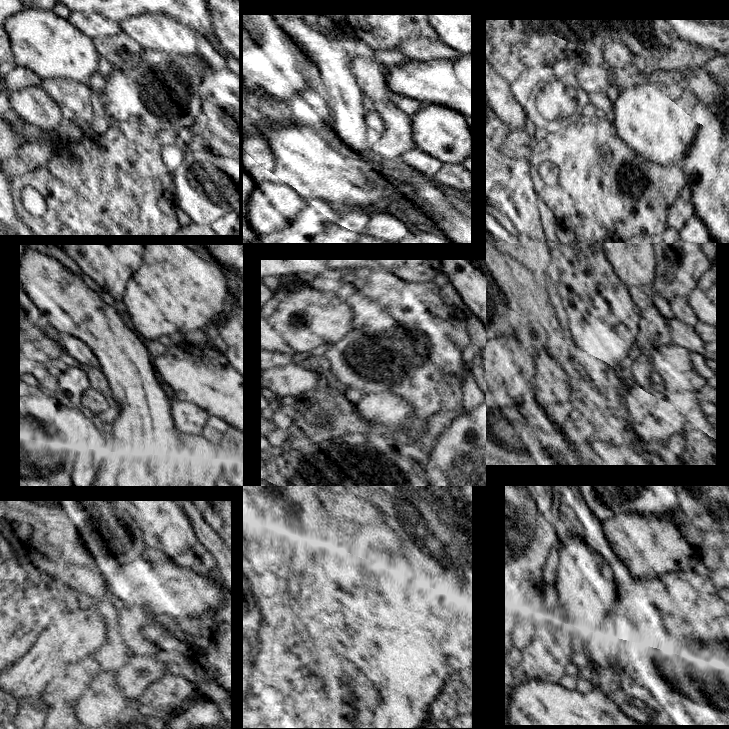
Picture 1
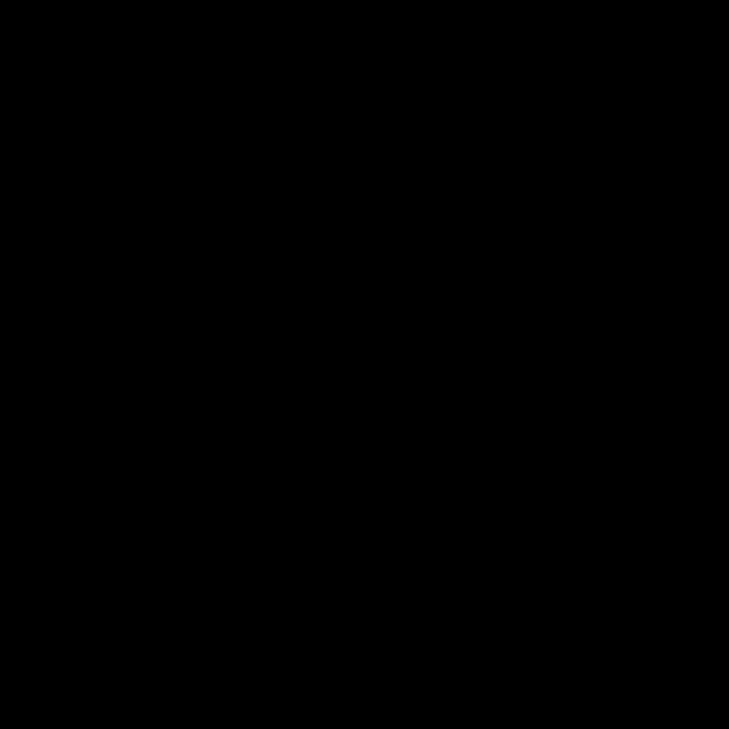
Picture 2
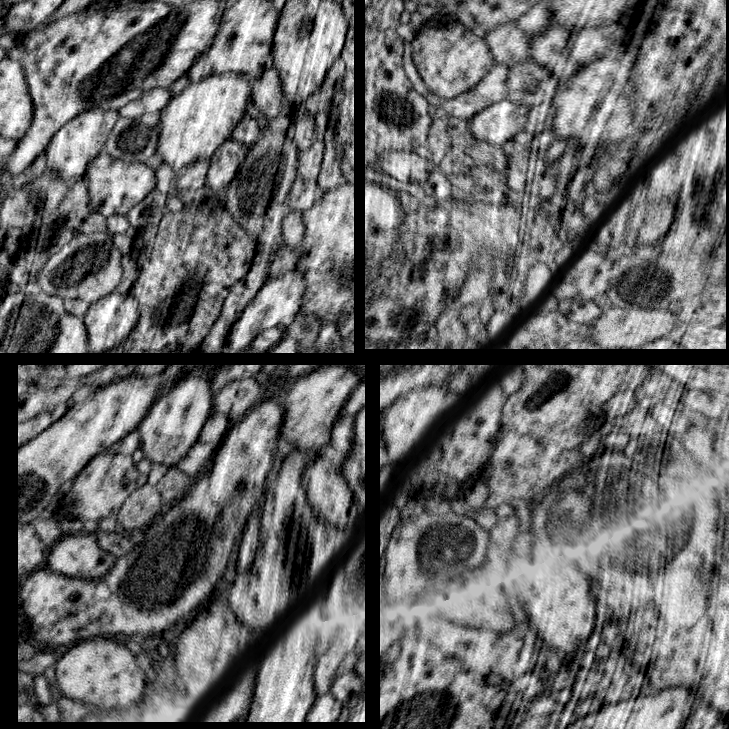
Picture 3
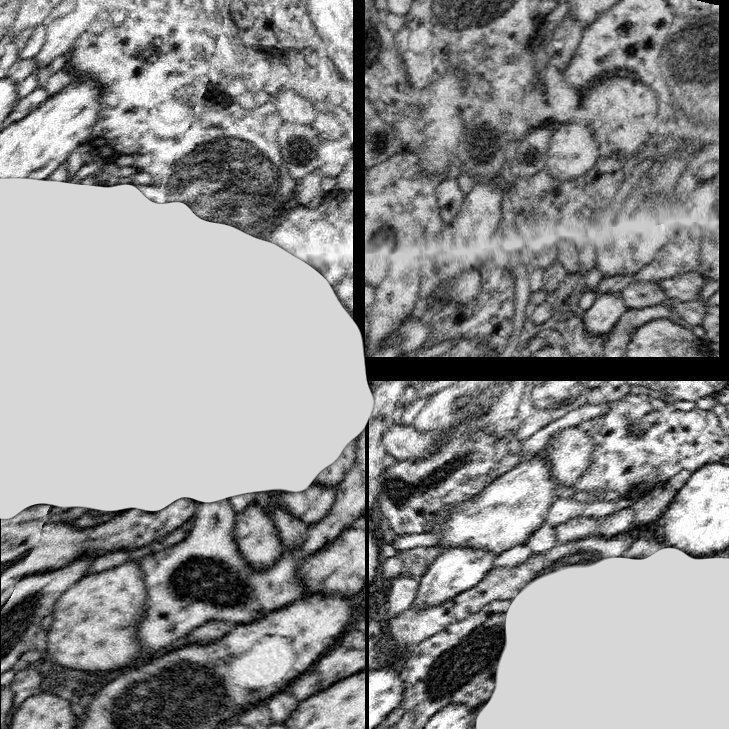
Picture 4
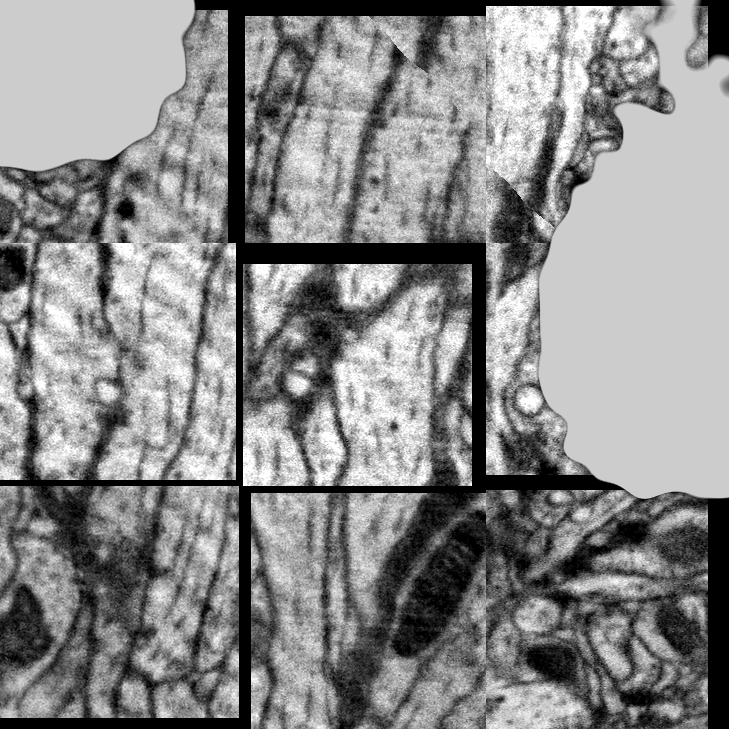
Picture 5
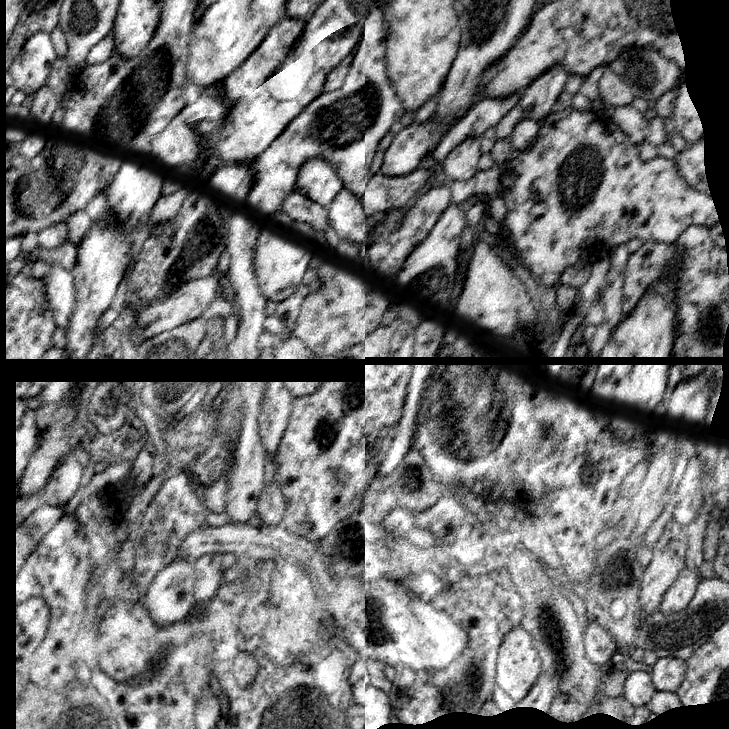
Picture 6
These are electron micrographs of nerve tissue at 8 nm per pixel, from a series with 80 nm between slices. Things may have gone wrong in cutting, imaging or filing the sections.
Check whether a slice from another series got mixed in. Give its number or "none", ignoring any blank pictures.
5

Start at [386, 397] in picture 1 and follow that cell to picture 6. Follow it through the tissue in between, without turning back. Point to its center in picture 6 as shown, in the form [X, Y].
[61, 291]

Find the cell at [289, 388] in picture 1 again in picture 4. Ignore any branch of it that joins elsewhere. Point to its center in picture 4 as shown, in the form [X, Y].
[600, 320]

